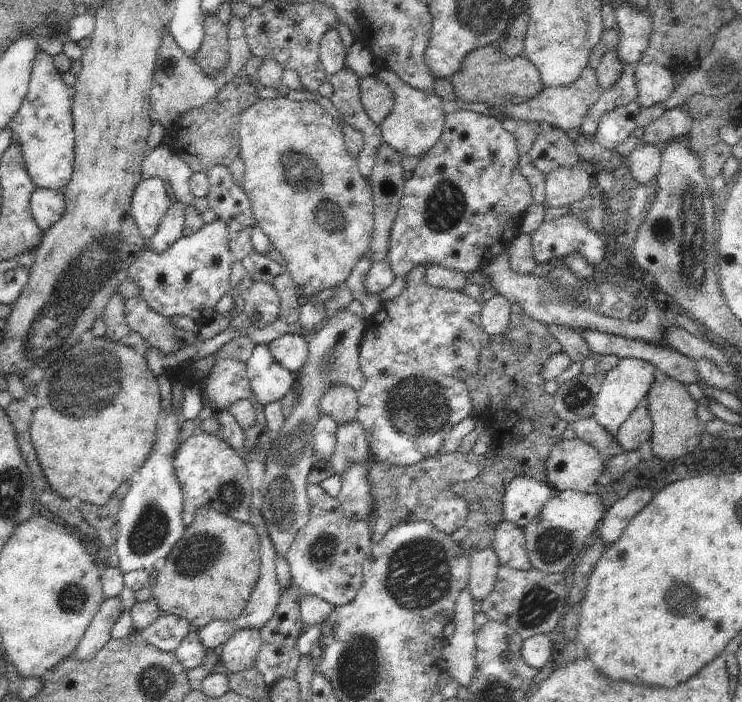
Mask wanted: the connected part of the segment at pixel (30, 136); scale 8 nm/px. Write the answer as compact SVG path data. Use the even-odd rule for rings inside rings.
M38 51L33 60L29 89L21 107L9 122L12 142L21 148L24 167L32 183L39 188L64 190L73 174L75 132L73 102L75 88L66 85L54 67L52 57Z

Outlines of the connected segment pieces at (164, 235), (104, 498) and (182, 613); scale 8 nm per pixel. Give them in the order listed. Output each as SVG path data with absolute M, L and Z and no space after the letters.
M182 202L172 203L172 206L168 208L168 212L166 212L166 216L160 222L156 234L147 242L147 247L154 250L156 254L160 254L164 250L168 250L172 244L176 244L176 240L183 237L186 208L187 206Z
M91 329L81 339L88 344L80 342L53 362L38 385L39 403L33 410L30 433L45 478L58 496L64 500L76 496L84 502L106 505L122 482L142 467L154 446L161 391L141 349L112 341L105 335L95 338Z
M202 506L196 510L192 525L186 526L182 539L172 548L164 568L155 573L156 584L151 588L151 599L158 604L162 613L184 618L196 630L205 628L217 619L236 621L244 612L260 578L260 560L260 538L250 523L235 520L214 508Z

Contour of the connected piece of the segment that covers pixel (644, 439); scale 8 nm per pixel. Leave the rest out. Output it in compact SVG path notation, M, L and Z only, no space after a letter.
M637 406L619 429L617 442L622 451L639 451L649 445L652 430L649 410L644 406Z

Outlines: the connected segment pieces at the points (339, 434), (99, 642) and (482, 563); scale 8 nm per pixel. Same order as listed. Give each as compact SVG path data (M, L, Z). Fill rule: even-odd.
M352 420L337 426L334 454L329 461L334 475L348 472L348 468L356 462L369 465L369 461L369 445L362 424L358 420Z
M120 595L104 601L96 612L96 616L92 618L92 622L86 628L80 644L70 654L70 658L76 658L78 662L93 660L96 654L111 640L112 627L118 621L122 612L123 606Z
M491 547L480 552L472 549L468 560L470 566L468 589L473 601L479 604L484 598L488 598L488 594L496 586L496 570L501 565Z

